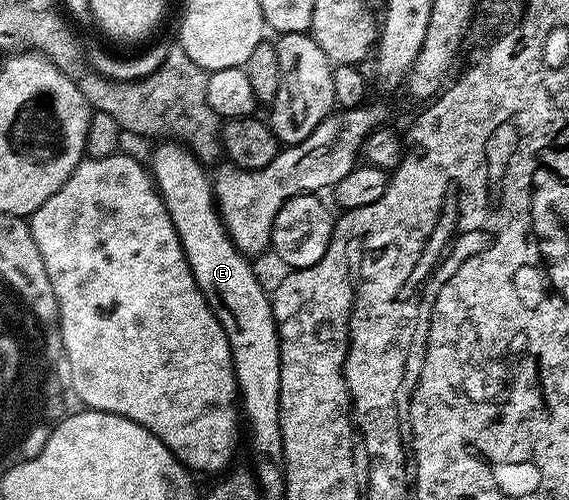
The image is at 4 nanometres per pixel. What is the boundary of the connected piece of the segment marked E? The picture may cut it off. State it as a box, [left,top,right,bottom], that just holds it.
[149,143,283,461]

